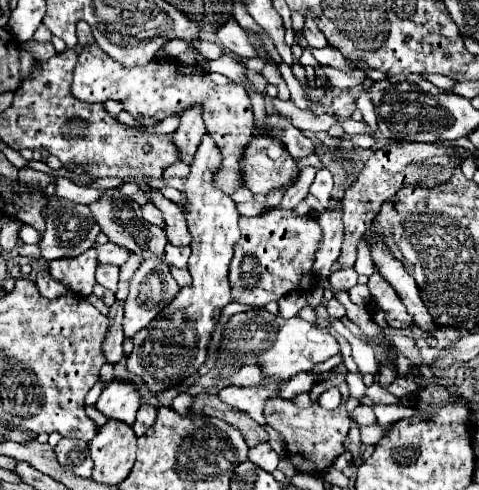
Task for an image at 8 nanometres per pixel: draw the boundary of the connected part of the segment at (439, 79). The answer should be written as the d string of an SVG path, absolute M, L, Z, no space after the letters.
M425 74L423 76L424 80L427 80L431 82L433 85L438 87L441 91L446 91L454 85L454 83L457 83L457 81L454 81L453 79L450 79L449 77L446 77L444 75L437 75L437 74Z

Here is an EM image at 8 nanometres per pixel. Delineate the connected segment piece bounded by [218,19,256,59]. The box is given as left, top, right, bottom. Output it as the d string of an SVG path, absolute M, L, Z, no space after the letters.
M230 19L224 27L218 29L218 39L222 47L226 47L236 57L242 59L256 57L256 51L252 51L252 43L248 43L248 37L244 35L244 29L234 19Z

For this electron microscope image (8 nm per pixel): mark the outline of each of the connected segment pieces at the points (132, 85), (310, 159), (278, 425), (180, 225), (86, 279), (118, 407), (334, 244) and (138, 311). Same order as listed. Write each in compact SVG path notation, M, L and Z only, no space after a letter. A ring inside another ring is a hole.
M96 43L82 47L72 73L72 97L82 103L106 103L110 99L120 101L124 111L128 111L134 121L150 117L160 123L170 115L182 115L186 109L200 105L206 133L212 135L222 153L222 163L216 171L216 187L220 187L224 193L232 193L236 187L242 185L238 165L246 143L252 139L254 129L252 105L242 85L216 85L210 79L208 71L200 65L182 65L176 61L152 61L144 67L124 67L110 59Z
M312 153L312 155L308 155L308 157L304 157L304 159L300 159L300 161L296 161L296 177L306 169L306 167L314 167L316 171L320 171L322 167L324 167L324 163L320 161L320 157L316 155L316 153Z
M340 365L338 371L324 383L316 383L310 391L310 397L312 397L312 405L308 409L300 409L296 407L292 401L288 399L280 399L280 397L272 397L266 401L264 405L264 417L268 421L270 427L274 427L276 431L280 431L284 435L284 441L286 441L286 449L288 449L288 457L290 461L294 463L294 467L302 473L322 473L326 467L330 467L334 463L334 459L338 455L344 453L344 439L348 435L348 429L350 429L350 417L348 417L348 411L346 411L346 399L348 399L348 385L344 381L344 375L346 375L346 367ZM328 389L340 389L342 393L342 403L338 409L334 411L328 411L328 409L322 409L318 405L318 399L324 391Z
M132 181L132 183L138 185L140 193L144 193L148 203L156 205L162 211L164 233L168 237L168 243L172 243L172 245L190 245L192 243L192 235L188 233L186 219L184 219L184 213L180 209L180 205L176 205L176 203L168 201L166 197L162 197L158 191L148 187L146 181Z
M92 247L86 253L82 253L80 257L52 261L48 273L56 281L64 283L68 289L72 289L72 291L88 297L88 295L92 295L92 289L96 285L96 279L94 279L96 265L98 265L96 251Z
M112 381L96 401L96 409L108 419L120 419L128 425L134 425L136 411L140 407L140 397L136 385L124 381Z
M340 205L320 213L318 223L324 231L324 237L322 237L318 255L316 255L314 273L318 277L328 277L330 267L336 263L336 259L340 255L340 247L342 247L342 239L344 239L344 223L340 219Z
M146 259L138 271L132 275L130 279L130 293L126 299L126 307L124 307L124 321L122 321L122 331L126 339L132 339L142 327L146 327L156 315L158 311L168 305L174 295L180 291L178 283L172 279L168 263L162 259Z

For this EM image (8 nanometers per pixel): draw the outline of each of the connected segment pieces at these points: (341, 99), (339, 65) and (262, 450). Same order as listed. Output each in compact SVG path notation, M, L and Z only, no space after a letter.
M344 91L344 93L338 93L338 95L332 99L330 107L332 107L332 113L334 113L336 117L348 119L348 117L352 117L352 113L356 111L356 99L354 99L350 93Z
M324 47L324 49L310 49L312 51L312 55L314 55L314 59L318 61L318 63L322 63L322 65L330 65L330 67L334 67L334 69L340 69L340 71L350 71L352 69L352 63L350 61L346 61L342 55L340 55L340 51L336 51L334 47Z
M260 443L260 445L256 445L256 447L252 447L250 451L248 451L248 459L254 463L254 465L258 465L260 469L264 469L266 473L272 473L274 469L276 469L276 465L278 465L278 453L270 447L270 443Z

